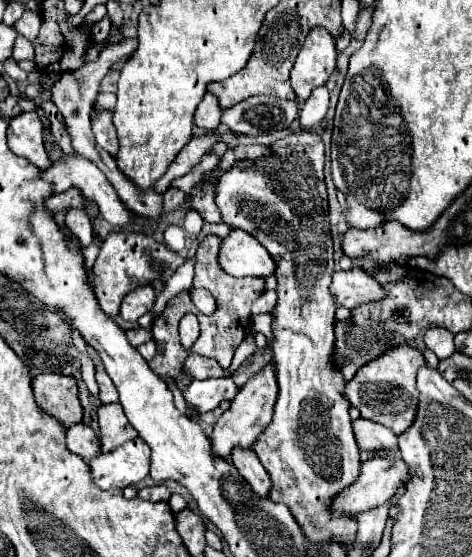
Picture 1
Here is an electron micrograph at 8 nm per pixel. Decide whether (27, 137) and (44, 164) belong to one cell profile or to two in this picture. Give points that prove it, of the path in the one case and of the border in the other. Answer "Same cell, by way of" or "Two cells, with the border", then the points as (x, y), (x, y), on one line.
Same cell, by way of (30, 152)

